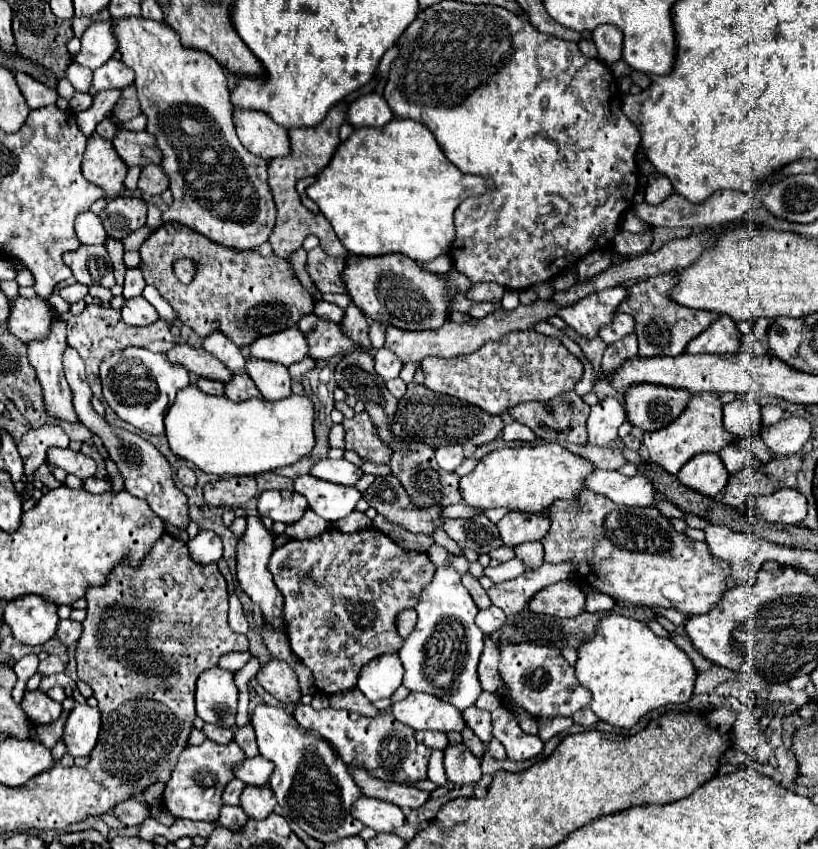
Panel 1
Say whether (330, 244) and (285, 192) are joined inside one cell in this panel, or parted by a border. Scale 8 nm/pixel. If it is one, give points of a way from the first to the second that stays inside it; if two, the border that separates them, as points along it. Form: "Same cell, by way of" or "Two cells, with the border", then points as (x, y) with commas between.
Same cell, by way of (309, 220)

